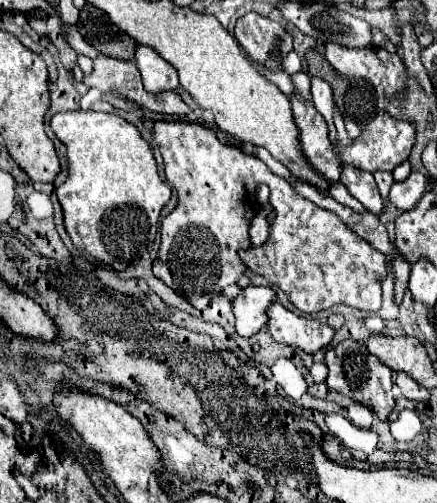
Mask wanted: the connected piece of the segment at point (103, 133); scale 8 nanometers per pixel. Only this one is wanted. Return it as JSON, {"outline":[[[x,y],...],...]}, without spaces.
{"outline":[[[64,111],[52,117],[50,127],[68,149],[68,179],[58,187],[58,201],[64,209],[64,225],[74,247],[104,261],[114,271],[128,269],[154,243],[160,211],[172,195],[170,187],[158,177],[150,145],[132,123],[112,113]]]}

